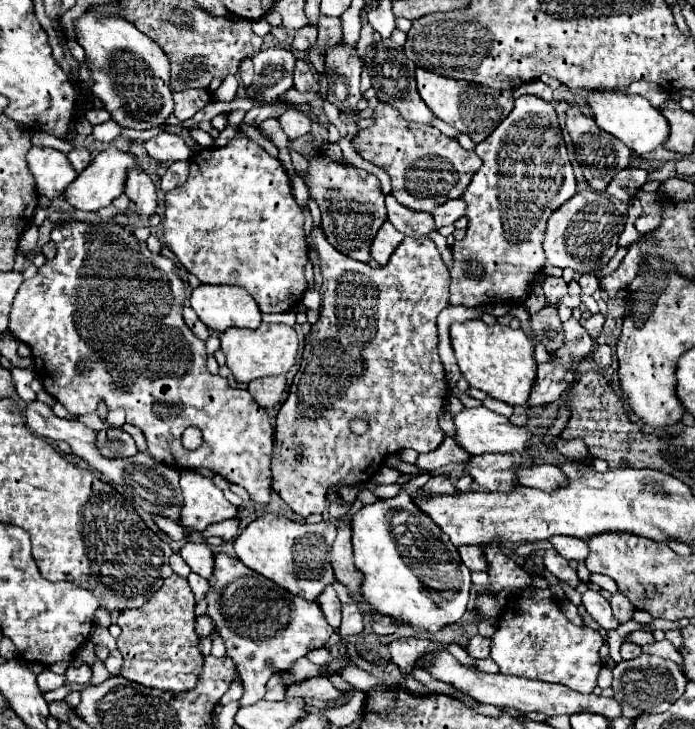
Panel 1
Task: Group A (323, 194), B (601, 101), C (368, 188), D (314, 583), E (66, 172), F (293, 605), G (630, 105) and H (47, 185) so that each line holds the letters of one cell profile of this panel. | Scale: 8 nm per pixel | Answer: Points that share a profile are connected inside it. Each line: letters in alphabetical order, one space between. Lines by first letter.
A C
B G
D
E H
F

